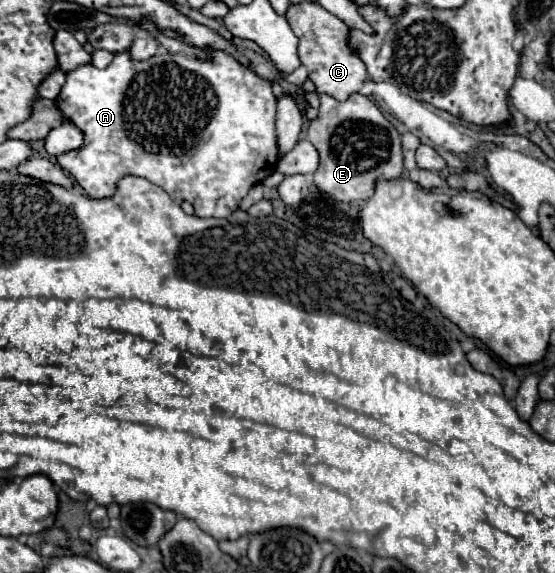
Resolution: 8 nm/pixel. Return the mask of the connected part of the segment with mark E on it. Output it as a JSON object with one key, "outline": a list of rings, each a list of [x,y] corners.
{"outline":[[[352,93],[346,101],[336,101],[330,95],[320,95],[320,107],[318,107],[318,117],[310,121],[308,127],[308,139],[310,143],[318,149],[320,153],[320,167],[314,173],[314,183],[320,191],[326,195],[338,199],[338,201],[364,201],[374,195],[374,185],[378,179],[396,179],[404,173],[404,163],[402,163],[402,143],[400,143],[400,133],[396,127],[382,115],[382,111],[364,95]]]}

